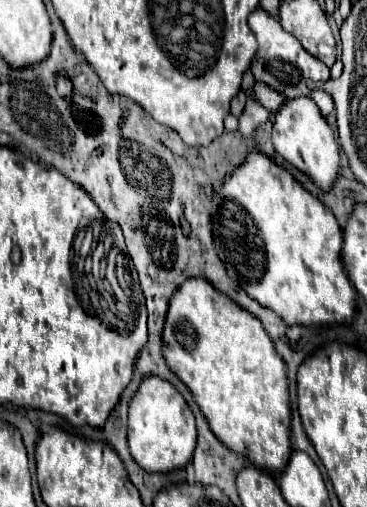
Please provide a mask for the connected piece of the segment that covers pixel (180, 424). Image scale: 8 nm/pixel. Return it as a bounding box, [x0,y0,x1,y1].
[128,378,196,474]

